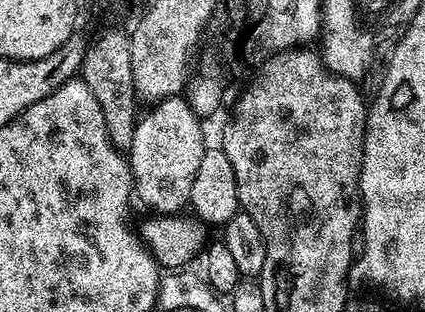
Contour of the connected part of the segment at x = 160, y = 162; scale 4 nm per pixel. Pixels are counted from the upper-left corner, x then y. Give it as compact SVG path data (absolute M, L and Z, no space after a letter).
M181 96L160 99L152 103L147 110L149 111L146 114L144 111L136 120L134 138L127 151L135 192L153 209L151 211L158 215L176 215L189 206L191 184L195 184L195 172L199 172L199 160L203 160L207 149L207 143L204 142L205 134L201 131L202 119Z

